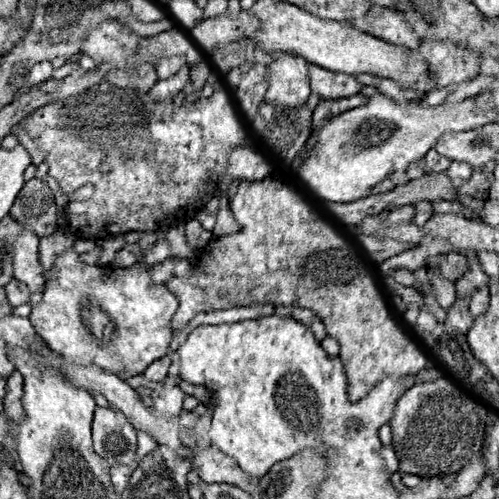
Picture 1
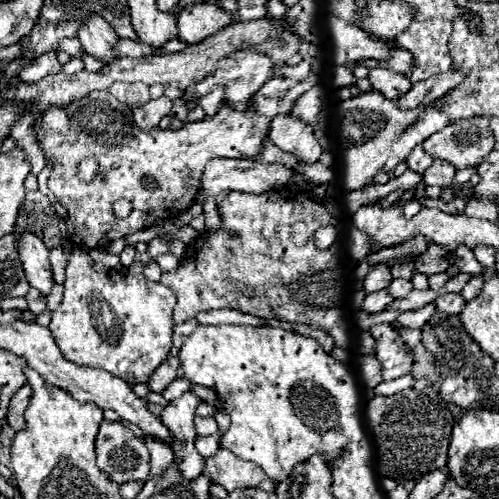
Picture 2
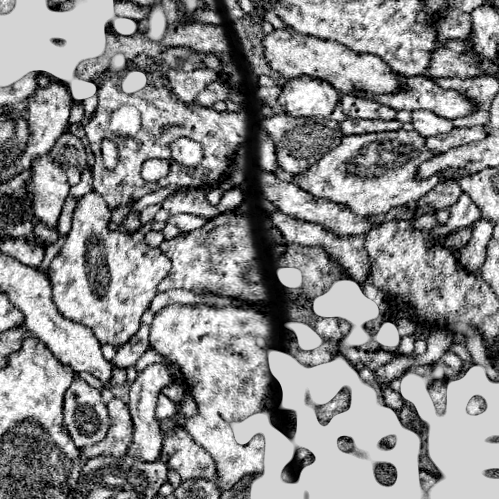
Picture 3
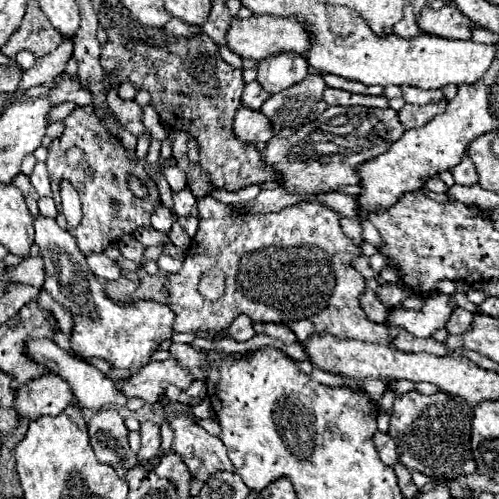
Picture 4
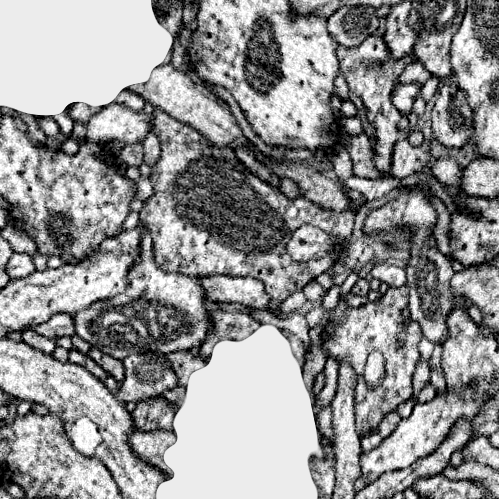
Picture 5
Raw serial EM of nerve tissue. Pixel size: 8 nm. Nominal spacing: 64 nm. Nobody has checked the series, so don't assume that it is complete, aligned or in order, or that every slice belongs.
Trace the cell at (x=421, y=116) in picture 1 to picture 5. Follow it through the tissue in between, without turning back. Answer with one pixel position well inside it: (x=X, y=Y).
(x=158, y=312)

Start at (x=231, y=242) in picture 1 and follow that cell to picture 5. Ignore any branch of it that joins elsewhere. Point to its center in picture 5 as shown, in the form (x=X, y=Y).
(x=211, y=212)

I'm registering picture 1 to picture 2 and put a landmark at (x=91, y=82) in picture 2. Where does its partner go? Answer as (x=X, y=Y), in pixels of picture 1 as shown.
(x=89, y=79)

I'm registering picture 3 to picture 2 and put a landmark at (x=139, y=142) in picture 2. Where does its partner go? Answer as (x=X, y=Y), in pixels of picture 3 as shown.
(x=180, y=108)

